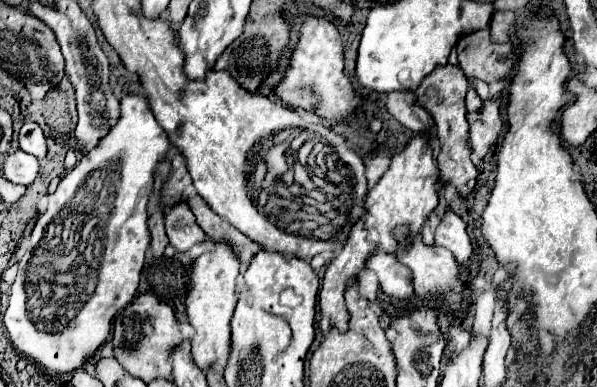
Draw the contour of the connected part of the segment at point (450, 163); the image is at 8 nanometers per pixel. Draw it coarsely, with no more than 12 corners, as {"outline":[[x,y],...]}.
{"outline":[[439,66],[415,90],[439,136],[441,182],[469,196],[469,160],[461,68]]}

